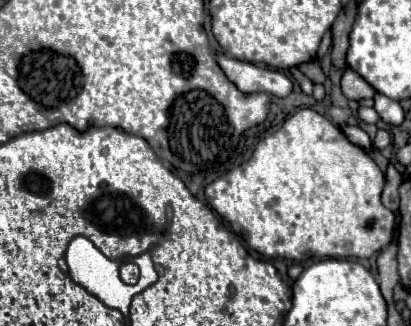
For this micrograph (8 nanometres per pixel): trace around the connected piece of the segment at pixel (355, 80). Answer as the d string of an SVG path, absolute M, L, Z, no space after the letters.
M346 68L342 74L342 92L347 98L354 101L371 99L376 94L374 88L350 68Z

